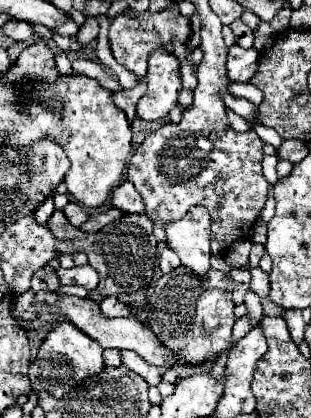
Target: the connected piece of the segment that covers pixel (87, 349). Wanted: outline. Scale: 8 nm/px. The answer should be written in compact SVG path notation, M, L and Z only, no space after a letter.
M62 319L48 333L48 337L42 341L38 357L32 361L30 371L28 371L30 383L32 383L32 387L38 393L40 391L48 391L52 397L60 399L70 389L76 389L78 385L82 385L82 381L86 377L102 373L102 369L106 367L106 363L102 359L102 353L104 353L104 349L98 343L94 343L86 333L82 333L80 329L76 329L70 321Z

